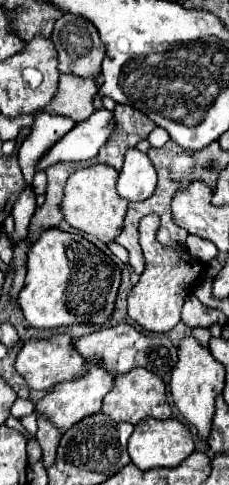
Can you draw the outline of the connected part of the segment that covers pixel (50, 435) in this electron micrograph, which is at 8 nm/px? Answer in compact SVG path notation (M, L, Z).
M39 415L37 423L39 423L37 441L39 441L41 449L43 449L43 463L47 467L47 465L53 465L53 461L55 461L55 451L57 451L59 439L61 439L61 431L47 417Z

